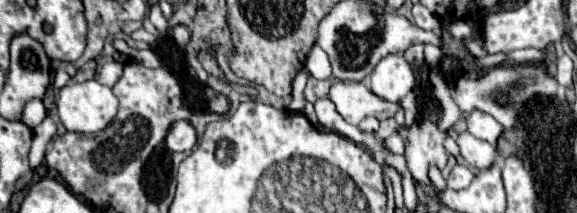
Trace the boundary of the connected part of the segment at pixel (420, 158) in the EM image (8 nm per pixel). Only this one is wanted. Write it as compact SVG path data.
M417 120L413 128L401 128L401 132L405 134L405 158L413 178L419 184L431 184L427 178L427 166L437 164L439 168L443 168L447 164L447 152L443 148L447 134L439 132L437 126L427 120Z

